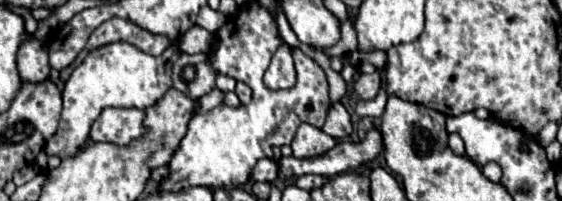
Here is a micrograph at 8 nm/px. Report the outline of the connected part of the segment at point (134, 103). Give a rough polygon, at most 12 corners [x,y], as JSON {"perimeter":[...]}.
{"perimeter":[[128,42],[72,72],[48,156],[86,144],[104,108],[144,110],[172,86],[172,62]]}

